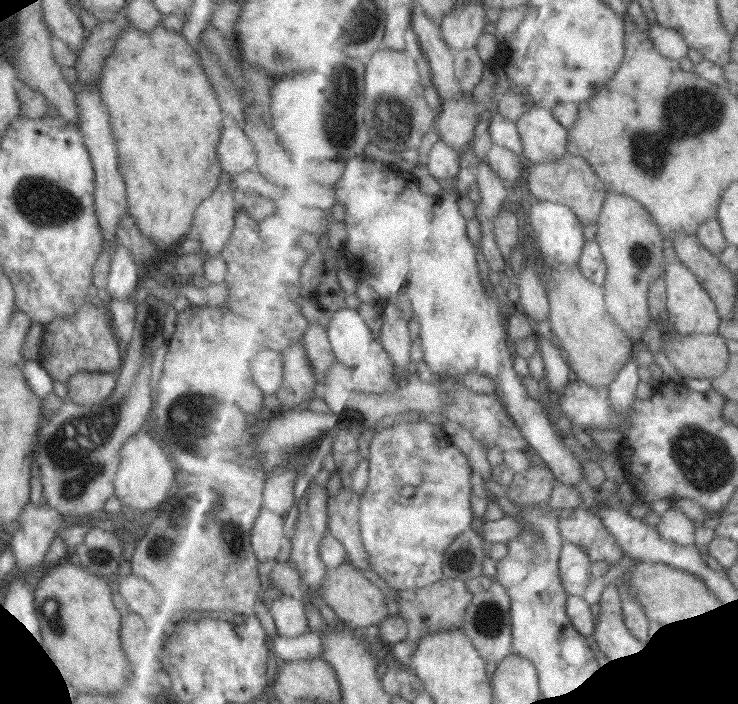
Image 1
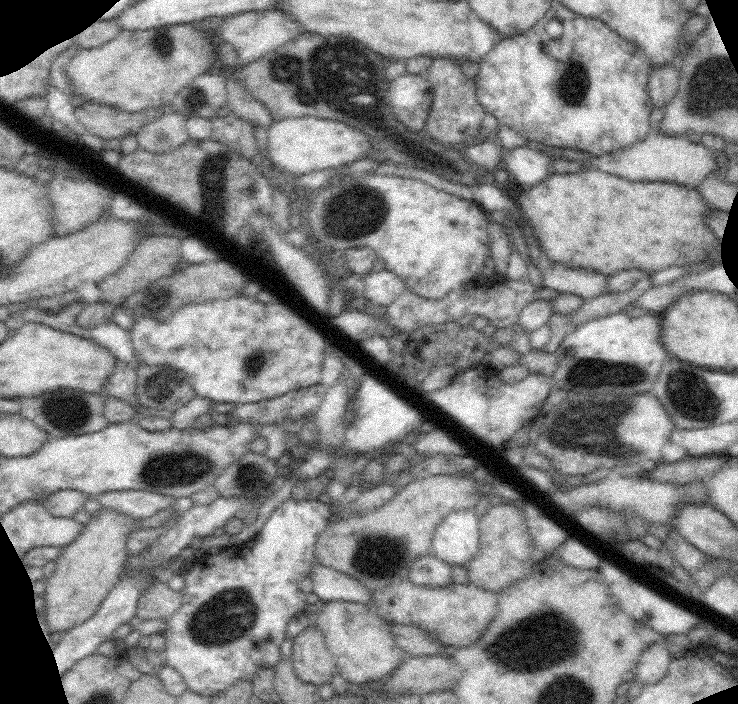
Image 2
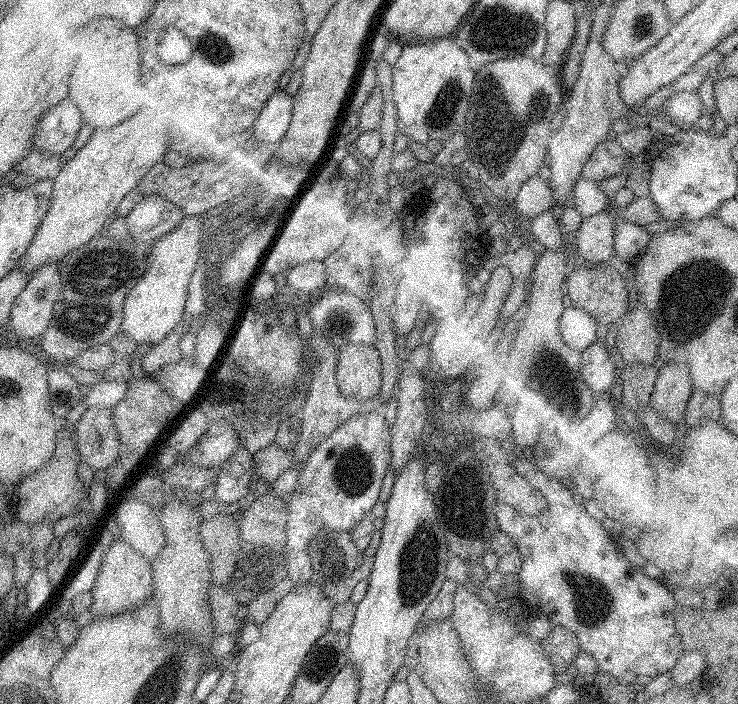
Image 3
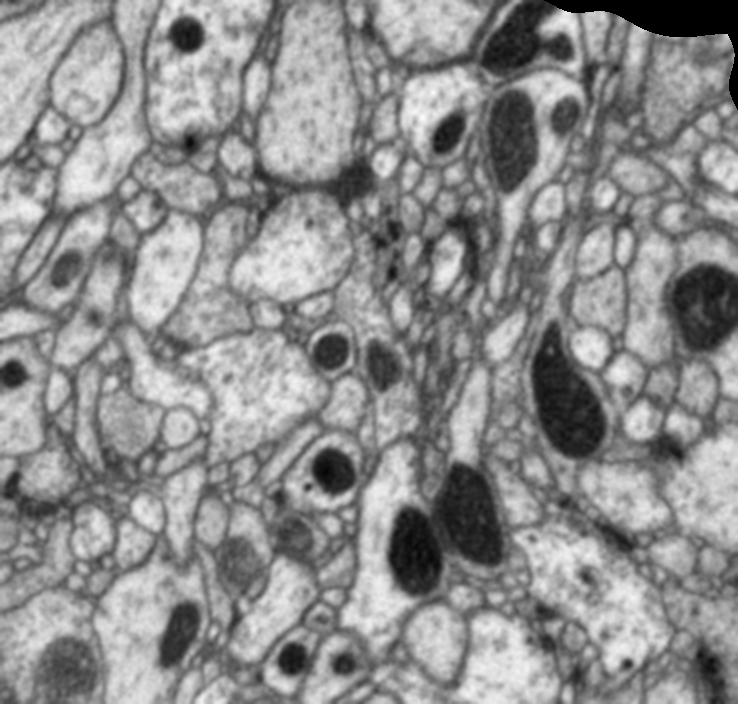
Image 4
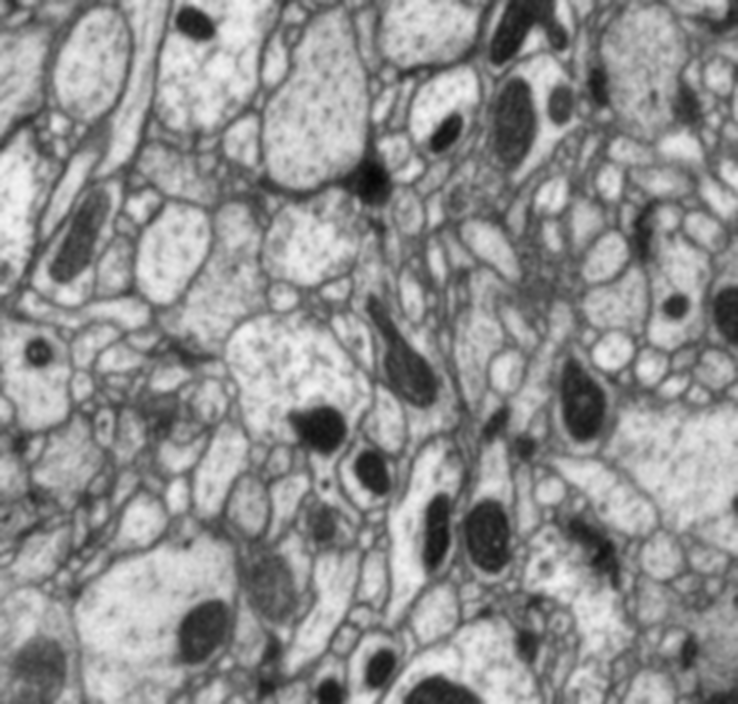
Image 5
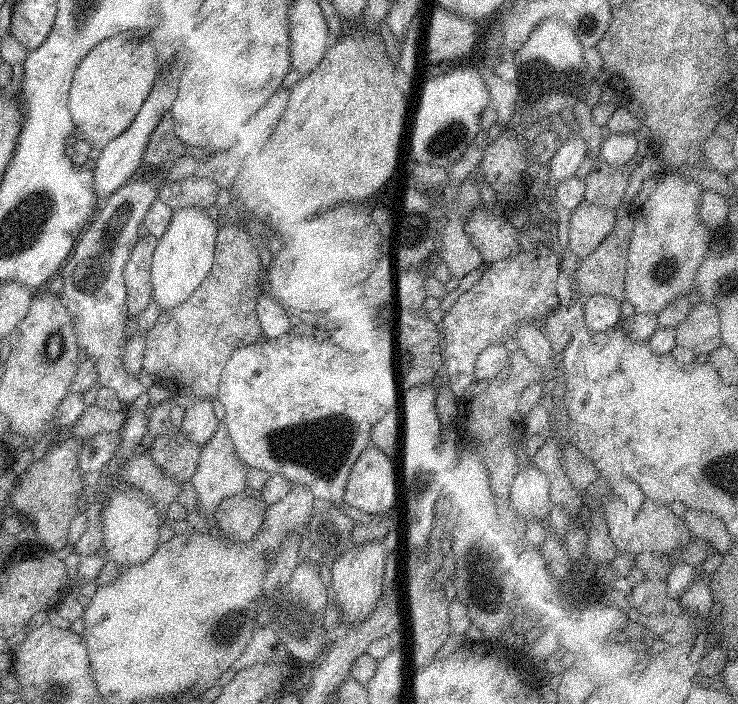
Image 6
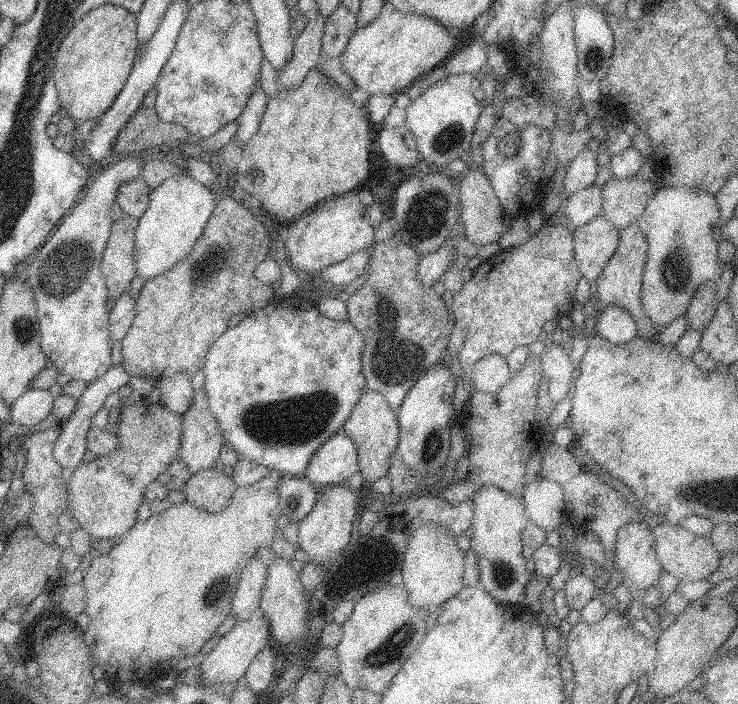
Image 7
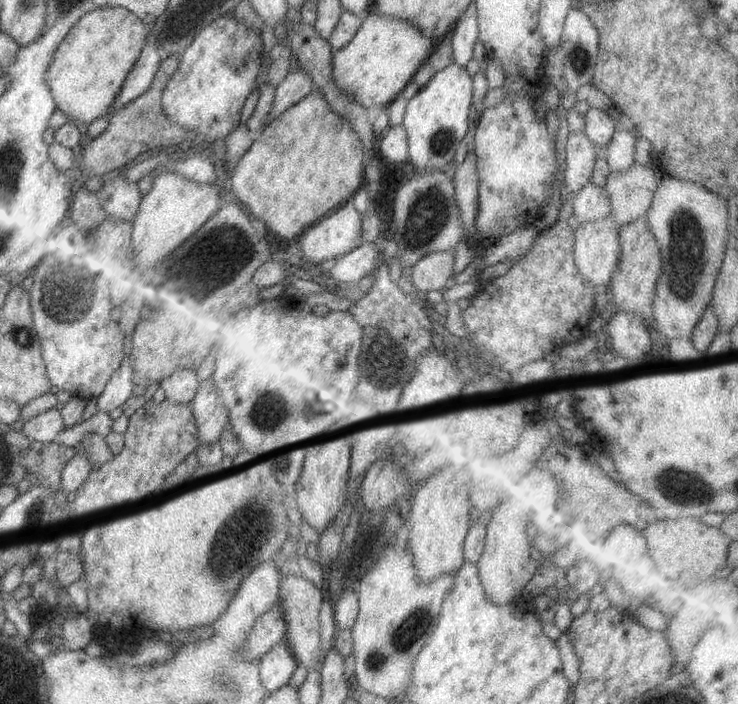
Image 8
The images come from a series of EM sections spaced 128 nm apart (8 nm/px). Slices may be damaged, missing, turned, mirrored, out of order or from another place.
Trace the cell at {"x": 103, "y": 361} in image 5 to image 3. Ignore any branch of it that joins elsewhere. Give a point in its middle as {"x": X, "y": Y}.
{"x": 97, "y": 435}

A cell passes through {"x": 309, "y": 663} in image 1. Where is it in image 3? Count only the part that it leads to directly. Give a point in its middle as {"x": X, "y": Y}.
{"x": 125, "y": 583}

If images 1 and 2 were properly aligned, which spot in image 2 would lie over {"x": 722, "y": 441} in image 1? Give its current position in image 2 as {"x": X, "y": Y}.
{"x": 226, "y": 645}

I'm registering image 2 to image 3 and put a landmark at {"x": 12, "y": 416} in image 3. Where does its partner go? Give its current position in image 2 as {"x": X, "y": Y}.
{"x": 152, "y": 65}

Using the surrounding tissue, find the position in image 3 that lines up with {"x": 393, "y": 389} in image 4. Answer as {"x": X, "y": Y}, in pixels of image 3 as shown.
{"x": 414, "y": 366}

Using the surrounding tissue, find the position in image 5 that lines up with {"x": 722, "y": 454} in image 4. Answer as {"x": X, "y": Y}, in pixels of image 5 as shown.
{"x": 719, "y": 440}

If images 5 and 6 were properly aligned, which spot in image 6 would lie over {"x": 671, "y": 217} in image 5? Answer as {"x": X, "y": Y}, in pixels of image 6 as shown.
{"x": 666, "y": 189}

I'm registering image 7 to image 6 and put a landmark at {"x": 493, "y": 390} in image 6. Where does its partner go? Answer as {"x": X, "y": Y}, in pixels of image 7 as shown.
{"x": 503, "y": 392}

